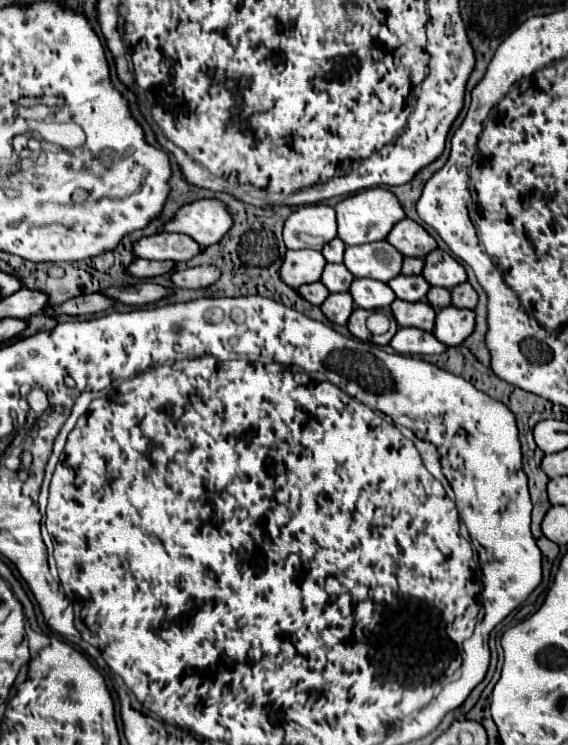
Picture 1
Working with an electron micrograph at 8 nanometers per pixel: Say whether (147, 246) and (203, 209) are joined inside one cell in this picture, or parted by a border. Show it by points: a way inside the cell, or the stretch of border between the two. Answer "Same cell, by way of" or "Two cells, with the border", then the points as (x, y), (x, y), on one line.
Two cells, with the border (161, 232), (186, 234), (187, 236), (189, 236), (189, 238), (192, 238), (195, 242), (197, 242), (197, 244), (201, 246), (202, 249)

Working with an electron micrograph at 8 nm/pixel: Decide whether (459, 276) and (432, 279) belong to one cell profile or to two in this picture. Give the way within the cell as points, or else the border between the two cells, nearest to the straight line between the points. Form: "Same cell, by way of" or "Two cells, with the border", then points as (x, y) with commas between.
Same cell, by way of (437, 281)

